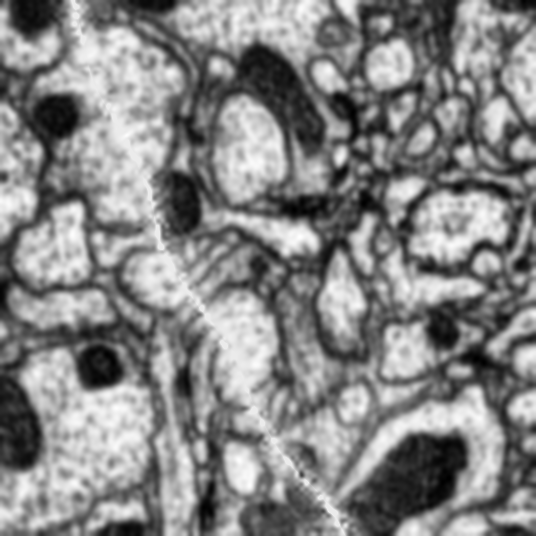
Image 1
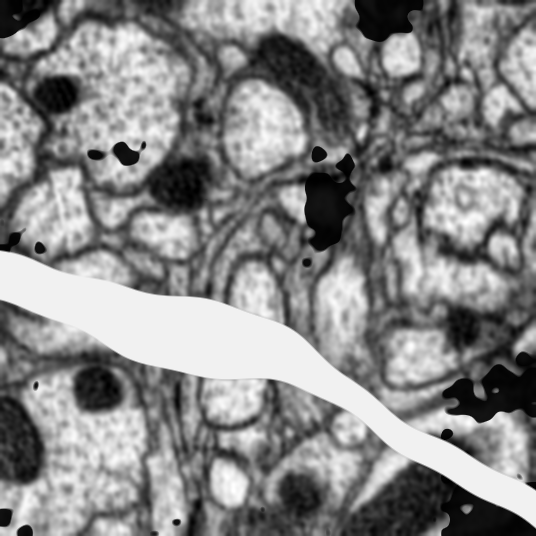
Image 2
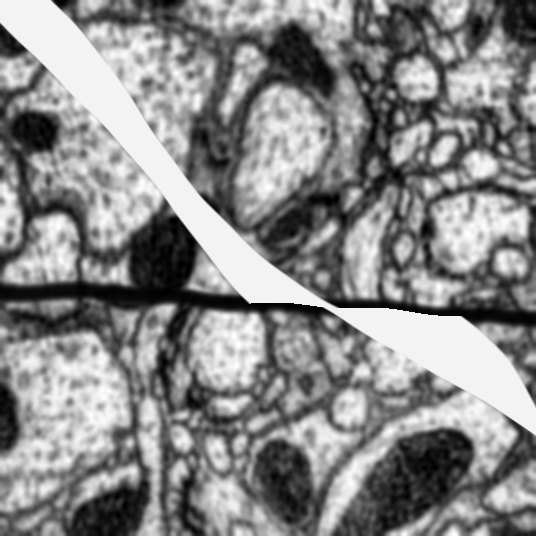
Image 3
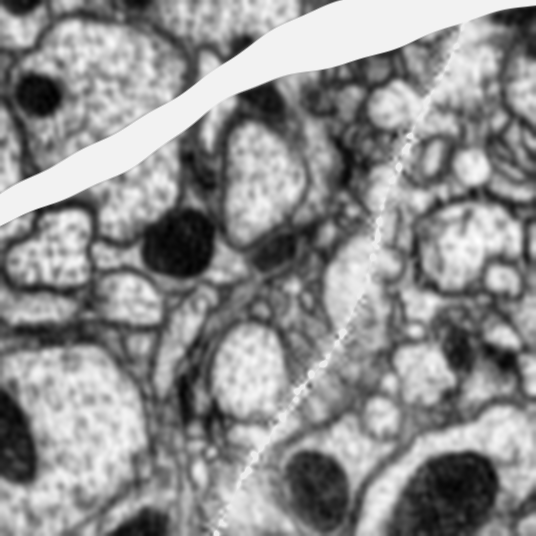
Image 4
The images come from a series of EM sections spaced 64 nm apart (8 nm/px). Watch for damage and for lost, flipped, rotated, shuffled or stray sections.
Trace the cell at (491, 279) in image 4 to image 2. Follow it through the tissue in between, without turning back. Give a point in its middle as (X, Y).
(502, 249)

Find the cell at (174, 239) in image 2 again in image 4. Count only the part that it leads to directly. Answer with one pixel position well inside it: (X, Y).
(127, 300)

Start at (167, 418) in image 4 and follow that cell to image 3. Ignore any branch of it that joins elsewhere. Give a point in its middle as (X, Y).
(160, 388)

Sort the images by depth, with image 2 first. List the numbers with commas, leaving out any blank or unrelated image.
2, 1, 3, 4

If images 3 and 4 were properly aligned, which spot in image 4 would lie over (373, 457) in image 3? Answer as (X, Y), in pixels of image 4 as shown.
(404, 471)

